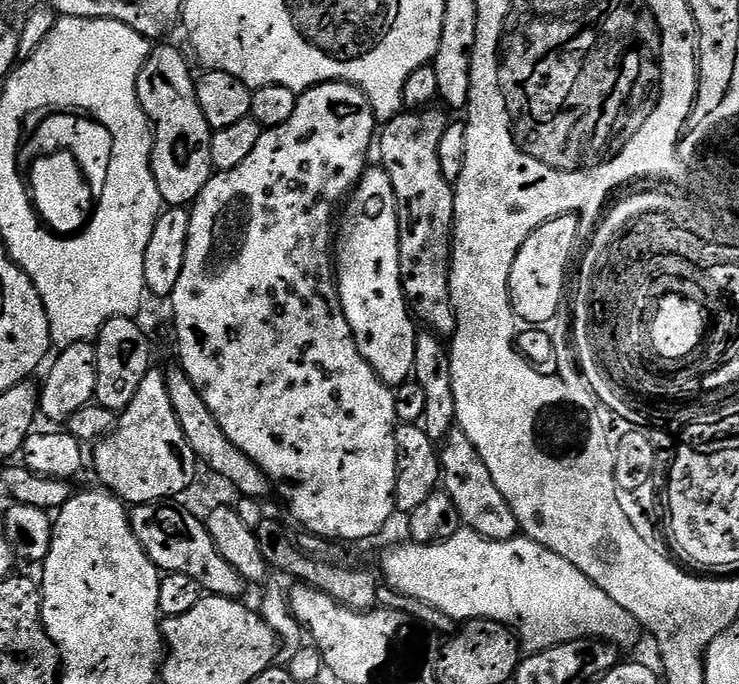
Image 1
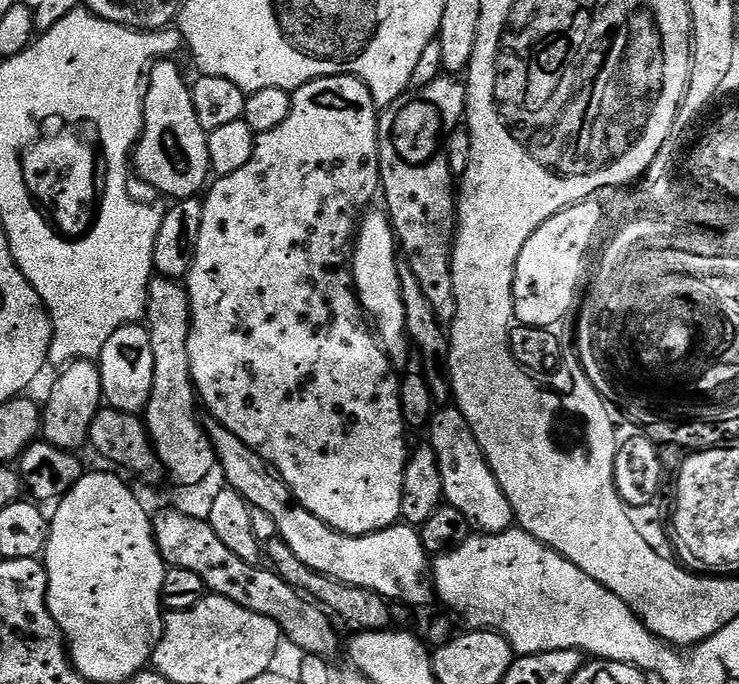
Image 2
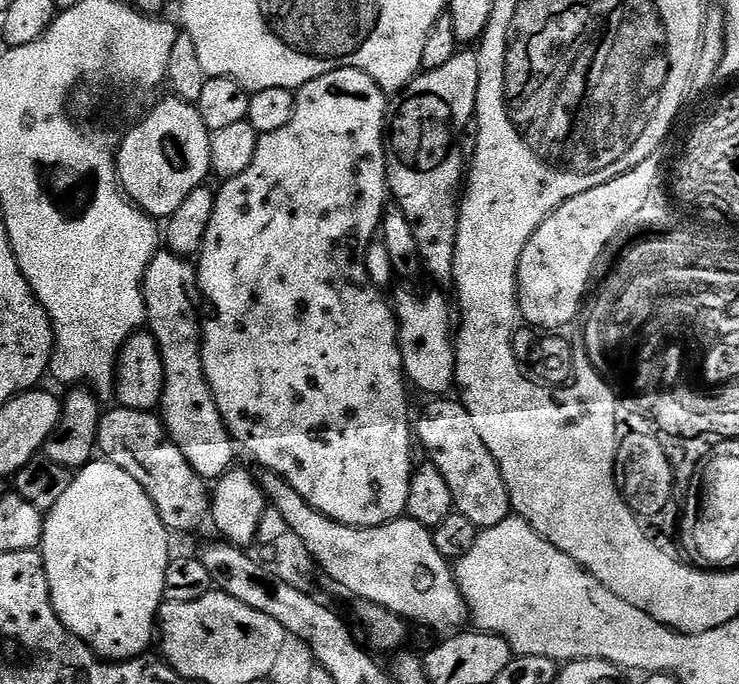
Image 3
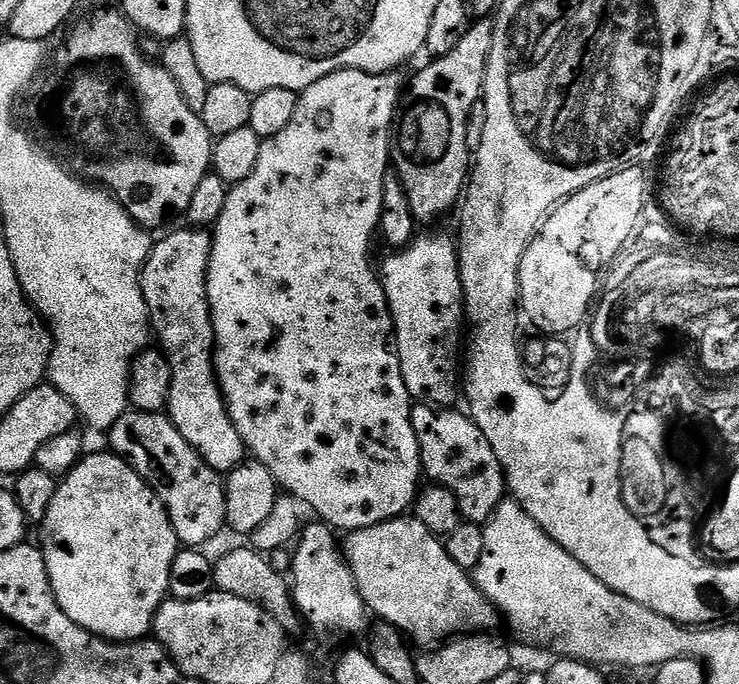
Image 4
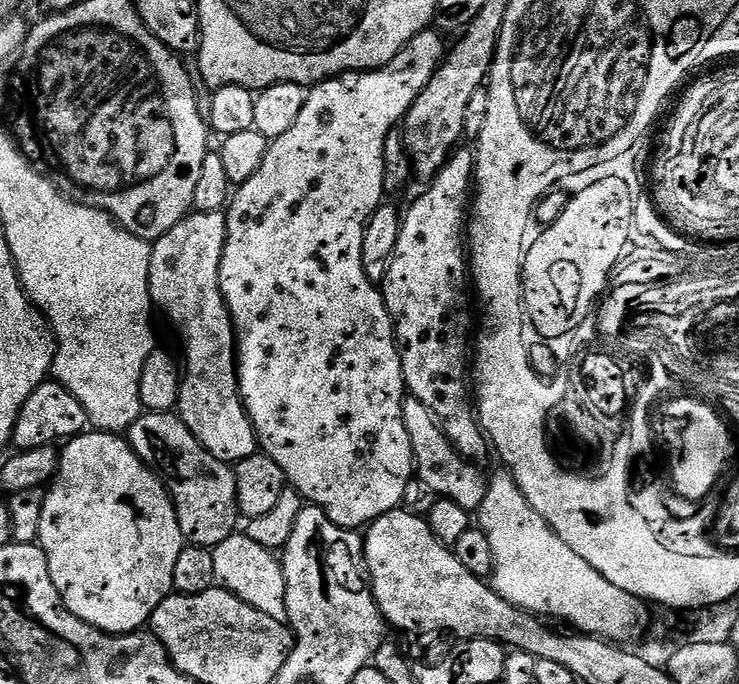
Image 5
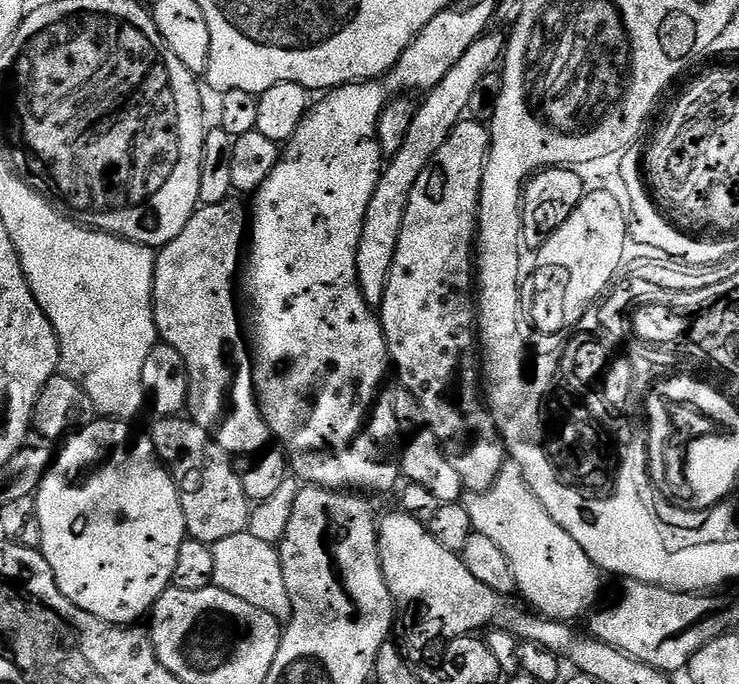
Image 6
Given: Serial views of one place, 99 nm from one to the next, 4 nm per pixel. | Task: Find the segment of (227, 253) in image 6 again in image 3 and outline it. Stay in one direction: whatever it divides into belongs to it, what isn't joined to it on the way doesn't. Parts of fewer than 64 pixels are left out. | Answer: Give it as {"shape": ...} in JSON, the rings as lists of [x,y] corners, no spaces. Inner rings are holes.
{"shape":[[[167,250],[157,251],[149,262],[144,272],[144,305],[148,311],[146,321],[147,331],[156,339],[158,350],[162,354],[164,363],[164,393],[160,399],[159,415],[164,421],[164,429],[168,436],[178,446],[178,450],[190,462],[192,469],[206,482],[215,482],[221,476],[227,474],[233,467],[237,445],[232,439],[232,434],[224,424],[222,414],[218,410],[216,400],[208,385],[208,379],[204,373],[204,363],[200,357],[200,342],[202,339],[202,315],[196,309],[198,301],[198,272],[192,268],[183,256],[176,256]]]}

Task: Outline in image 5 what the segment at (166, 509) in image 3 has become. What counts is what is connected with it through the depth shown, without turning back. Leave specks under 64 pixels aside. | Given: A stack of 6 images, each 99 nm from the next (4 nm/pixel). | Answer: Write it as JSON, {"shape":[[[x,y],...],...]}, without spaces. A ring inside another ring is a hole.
{"shape":[[[145,411],[129,426],[126,439],[140,461],[163,479],[176,508],[178,526],[189,545],[211,550],[234,535],[236,518],[241,513],[236,501],[233,465],[223,464],[210,450],[203,448],[179,415]]]}

